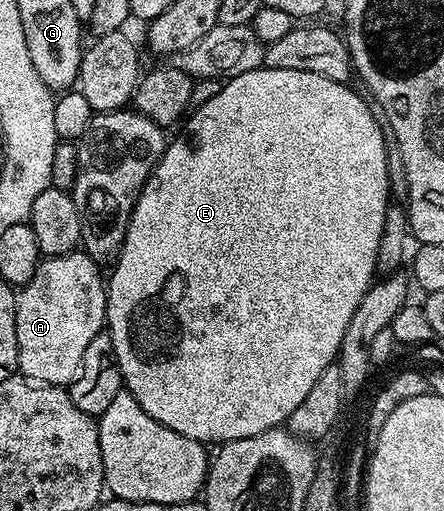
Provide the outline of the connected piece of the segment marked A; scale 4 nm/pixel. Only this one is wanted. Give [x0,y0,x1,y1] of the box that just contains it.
[16,248,108,387]

